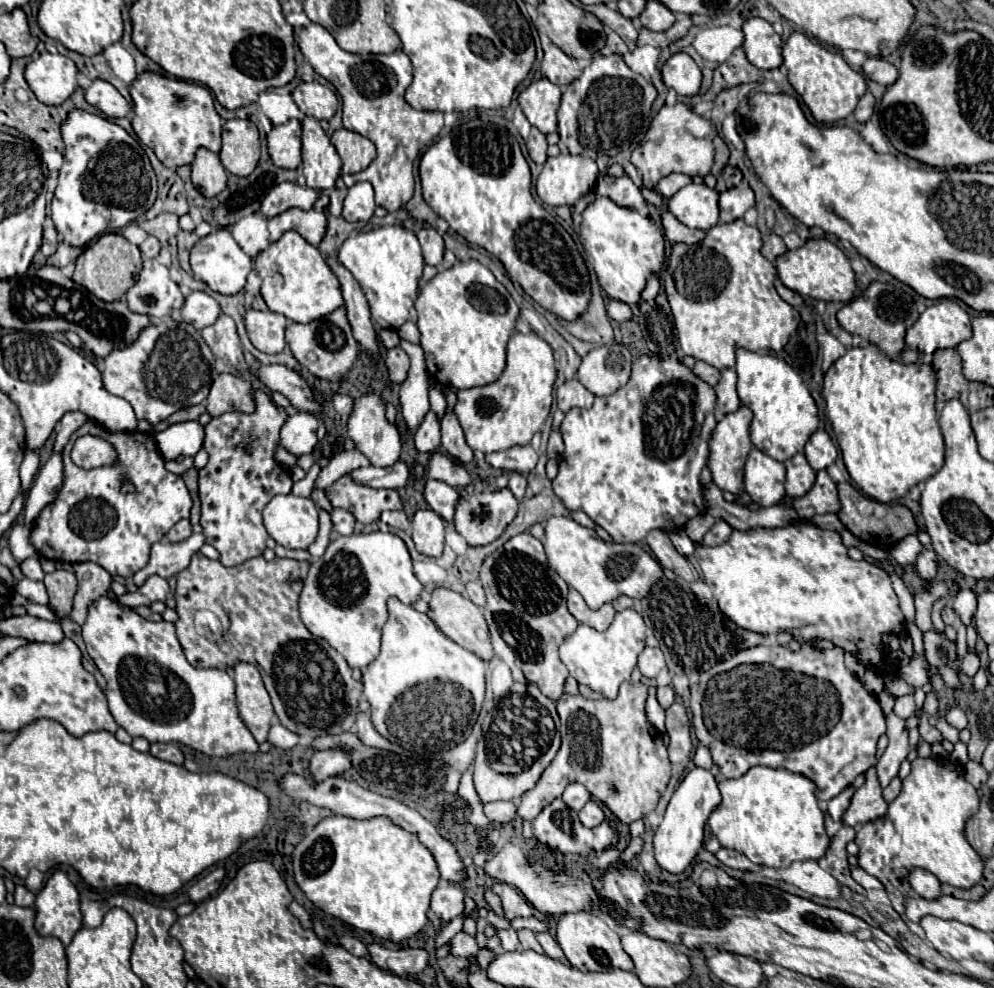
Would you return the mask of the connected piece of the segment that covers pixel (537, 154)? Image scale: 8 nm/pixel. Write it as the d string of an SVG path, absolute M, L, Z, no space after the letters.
M531 128L531 134L527 138L527 152L535 164L545 164L547 160L547 140L545 134L541 134L537 128Z

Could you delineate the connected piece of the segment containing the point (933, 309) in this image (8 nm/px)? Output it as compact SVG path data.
M941 300L927 306L917 322L907 330L905 342L909 348L933 354L939 348L955 348L971 336L969 314L957 300Z

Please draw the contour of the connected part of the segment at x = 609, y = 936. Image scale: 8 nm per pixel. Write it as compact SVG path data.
M581 910L573 914L563 914L557 922L557 942L563 948L569 964L575 968L583 970L585 966L591 972L607 972L607 970L617 970L617 968L633 970L633 960L621 948L619 934L613 932L609 924L601 920L601 916L597 916L595 912Z

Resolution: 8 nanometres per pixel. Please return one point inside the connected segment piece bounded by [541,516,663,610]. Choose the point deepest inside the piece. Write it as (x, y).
(600, 571)

